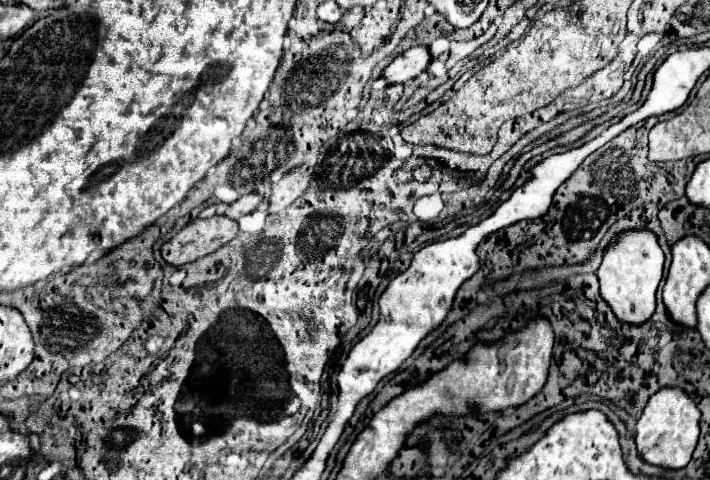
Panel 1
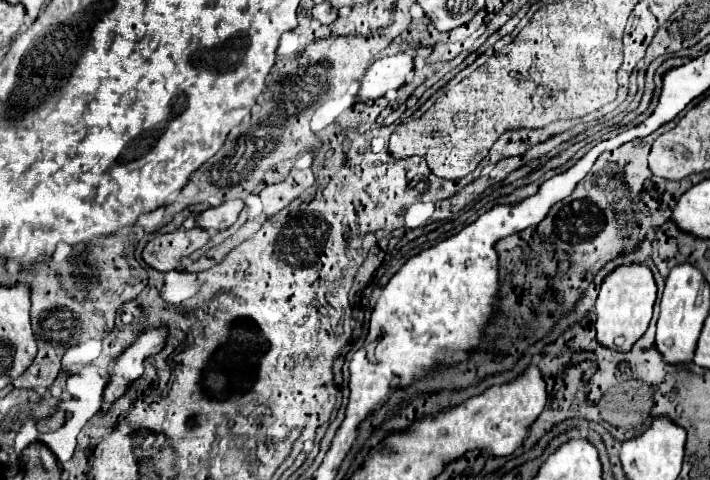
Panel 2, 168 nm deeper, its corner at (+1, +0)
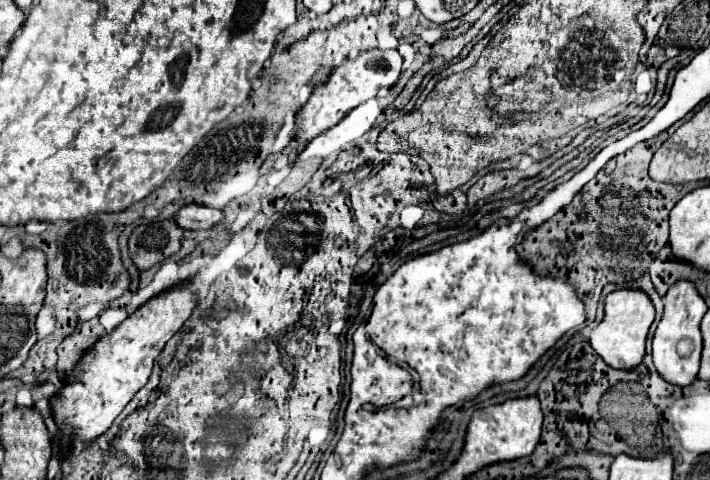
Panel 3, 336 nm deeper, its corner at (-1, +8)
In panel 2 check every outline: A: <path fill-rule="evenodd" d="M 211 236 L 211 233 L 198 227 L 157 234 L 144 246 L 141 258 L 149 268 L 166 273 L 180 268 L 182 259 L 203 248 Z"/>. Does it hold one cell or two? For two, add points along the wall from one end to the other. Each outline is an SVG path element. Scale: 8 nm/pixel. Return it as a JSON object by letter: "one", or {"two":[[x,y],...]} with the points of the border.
{"A":"one"}

